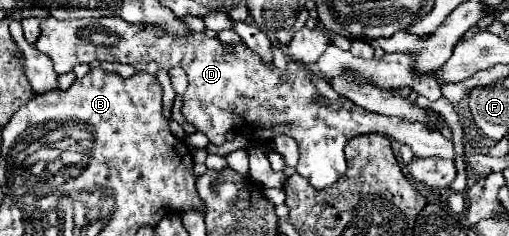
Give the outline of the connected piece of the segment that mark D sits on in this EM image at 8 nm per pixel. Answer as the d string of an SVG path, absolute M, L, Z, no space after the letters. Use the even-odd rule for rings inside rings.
M114 16L82 20L44 18L40 28L42 34L36 40L36 48L52 58L58 74L66 74L74 66L90 62L130 64L136 72L148 74L180 66L188 74L188 90L182 96L182 116L200 128L212 144L224 144L226 132L230 130L236 130L238 134L242 132L250 140L254 138L258 142L268 142L278 134L288 134L300 146L300 162L296 172L316 190L332 186L340 176L344 176L344 146L358 134L386 134L400 144L408 144L418 158L456 158L452 140L446 140L440 132L430 130L426 124L366 112L334 92L330 82L324 78L312 74L310 80L310 74L302 68L302 64L288 62L288 80L286 84L280 84L278 70L268 68L250 48L234 46L234 50L228 50L204 32L192 32L190 40L174 40L160 28L130 24Z

